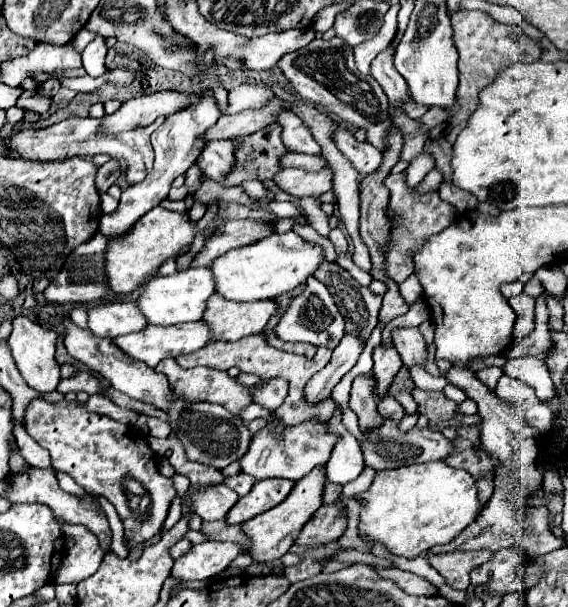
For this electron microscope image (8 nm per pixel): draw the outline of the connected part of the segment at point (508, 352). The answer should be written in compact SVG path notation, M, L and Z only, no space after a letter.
M544 291L538 299L536 299L536 329L532 333L532 337L524 339L524 341L516 341L514 345L506 347L502 351L502 355L506 359L512 359L512 357L520 357L520 355L534 355L534 357L540 357L544 359L546 353L550 351L552 347L552 339L548 335L548 309L544 305L544 297L548 295L547 291Z

